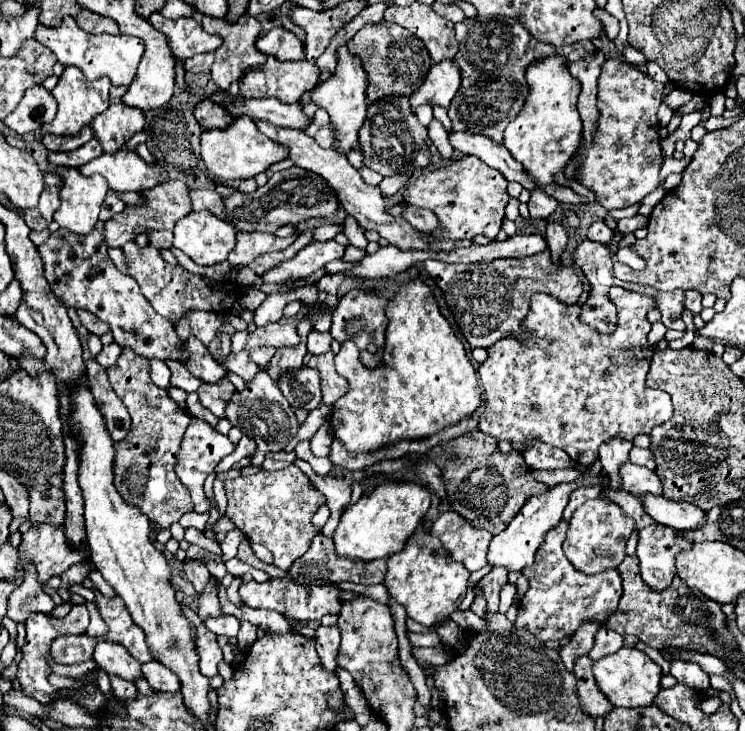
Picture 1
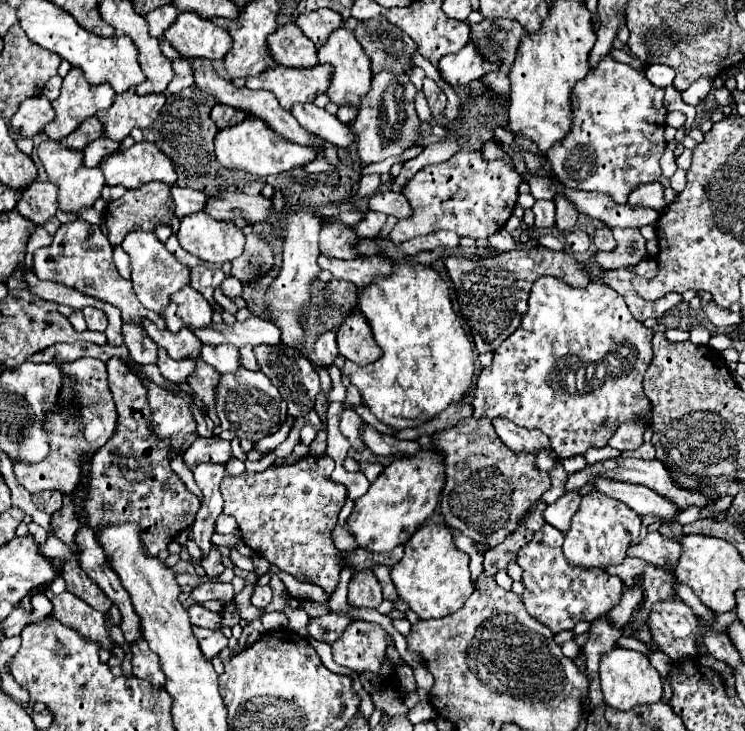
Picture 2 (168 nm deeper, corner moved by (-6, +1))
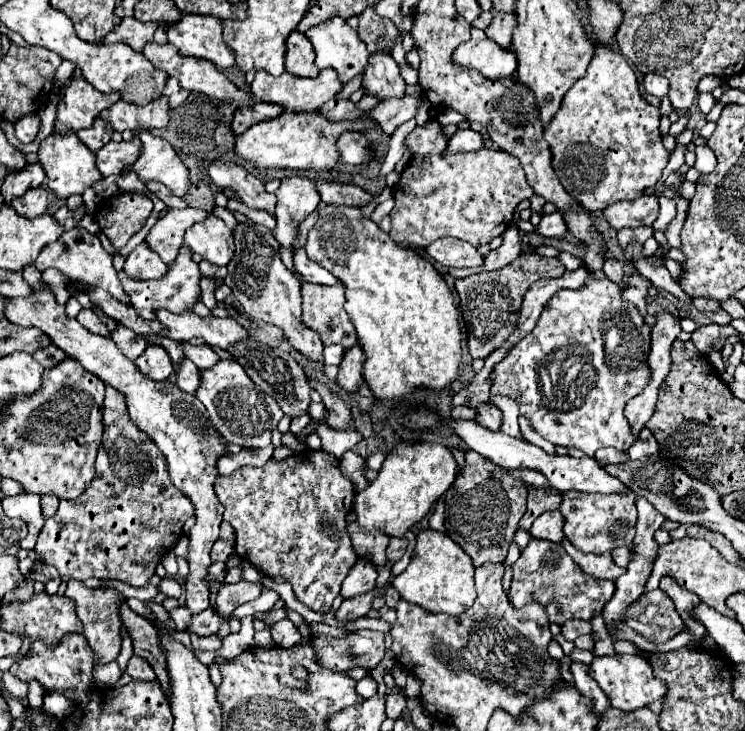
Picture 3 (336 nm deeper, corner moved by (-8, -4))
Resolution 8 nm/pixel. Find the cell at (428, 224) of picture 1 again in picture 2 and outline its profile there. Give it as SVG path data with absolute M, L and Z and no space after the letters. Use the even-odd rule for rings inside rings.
M381 191L369 197L367 207L371 211L381 211L385 215L395 215L397 219L409 217L409 203L405 201L403 193L393 193L393 191Z

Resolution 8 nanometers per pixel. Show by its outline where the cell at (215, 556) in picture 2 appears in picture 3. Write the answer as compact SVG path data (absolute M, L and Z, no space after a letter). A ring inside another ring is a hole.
M217 540L211 548L211 560L213 562L225 562L229 554L235 552L235 546L233 542L227 542L227 540Z

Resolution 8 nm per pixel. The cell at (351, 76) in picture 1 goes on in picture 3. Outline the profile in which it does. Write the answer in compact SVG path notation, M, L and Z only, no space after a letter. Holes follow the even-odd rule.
M331 18L305 34L315 48L317 68L335 68L341 84L365 72L369 60L365 42L359 40L357 32L343 18Z

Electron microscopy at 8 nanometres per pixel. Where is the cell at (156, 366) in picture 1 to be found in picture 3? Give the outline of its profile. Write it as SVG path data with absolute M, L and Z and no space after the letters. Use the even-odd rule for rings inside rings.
M119 326L119 328L111 334L111 338L115 340L117 346L121 346L123 354L131 361L139 358L139 356L143 354L143 350L148 346L148 343L145 342L139 334L135 334L135 332L133 332L131 328L127 328L127 326Z

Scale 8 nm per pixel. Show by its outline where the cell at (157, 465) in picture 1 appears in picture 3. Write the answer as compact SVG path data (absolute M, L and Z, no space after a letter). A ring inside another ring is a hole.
M107 386L105 392L103 424L105 434L99 446L95 462L97 474L91 480L91 486L79 498L59 502L57 514L45 520L33 550L45 564L55 566L63 578L85 582L95 576L123 580L131 586L145 586L155 574L155 566L161 562L161 558L169 554L183 536L183 524L195 514L195 506L191 506L191 500L181 490L175 490L175 484L167 474L167 460L163 454L159 454L155 442L147 440L147 436L141 434L131 422L123 394L119 394L119 390L113 386Z

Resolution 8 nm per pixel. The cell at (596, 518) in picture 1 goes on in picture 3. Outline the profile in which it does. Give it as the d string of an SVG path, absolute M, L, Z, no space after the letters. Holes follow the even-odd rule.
M569 490L563 494L563 502L559 506L565 518L565 536L567 540L585 554L607 554L619 546L631 546L635 536L637 508L635 494L617 496L617 494L585 494Z

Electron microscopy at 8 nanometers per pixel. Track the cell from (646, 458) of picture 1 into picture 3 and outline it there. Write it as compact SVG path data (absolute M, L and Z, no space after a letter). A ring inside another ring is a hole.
M649 438L649 440L633 442L633 446L627 450L627 454L629 454L629 460L639 460L639 458L657 454L657 450L659 450L659 446L657 446L655 438Z

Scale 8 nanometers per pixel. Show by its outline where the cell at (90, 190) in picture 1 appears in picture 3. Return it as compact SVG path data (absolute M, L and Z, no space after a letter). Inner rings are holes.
M51 134L47 136L39 146L39 162L47 174L47 186L61 198L67 200L73 194L83 194L87 188L91 188L95 182L99 182L103 176L99 174L95 166L95 154L79 142L75 134Z

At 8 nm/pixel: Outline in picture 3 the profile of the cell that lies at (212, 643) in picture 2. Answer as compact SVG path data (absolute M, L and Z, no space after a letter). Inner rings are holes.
M191 634L191 644L193 644L195 650L219 650L221 648L219 636L199 636L199 634Z

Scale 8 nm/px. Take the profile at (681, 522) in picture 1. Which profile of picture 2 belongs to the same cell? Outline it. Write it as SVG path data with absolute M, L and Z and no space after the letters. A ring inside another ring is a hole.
M599 475L593 481L593 485L597 491L605 493L607 497L627 503L641 517L643 515L657 515L661 519L677 517L677 507L671 501L665 501L665 497L657 497L657 493L653 493L651 489L645 489L645 485L613 481Z

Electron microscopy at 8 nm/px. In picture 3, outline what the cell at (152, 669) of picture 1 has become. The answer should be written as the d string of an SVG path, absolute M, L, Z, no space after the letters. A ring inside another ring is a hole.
M131 656L129 664L127 664L127 674L133 680L143 680L143 682L155 682L157 680L153 668L143 658L139 658L139 656Z

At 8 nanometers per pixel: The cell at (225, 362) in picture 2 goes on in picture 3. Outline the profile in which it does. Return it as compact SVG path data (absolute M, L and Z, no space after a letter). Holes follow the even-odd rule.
M183 342L183 352L185 358L189 358L191 362L195 362L201 370L207 370L209 366L215 366L215 362L219 362L219 354L213 352L211 346L201 344L201 346L191 346L189 342Z

